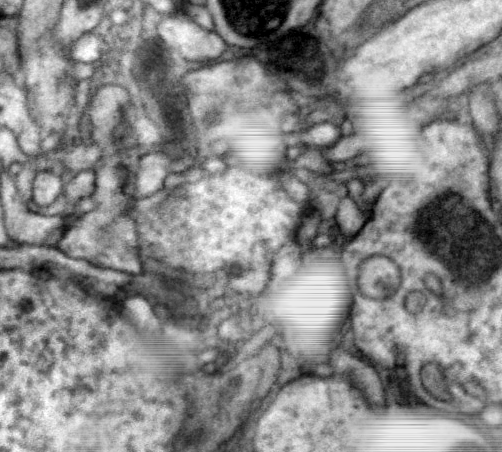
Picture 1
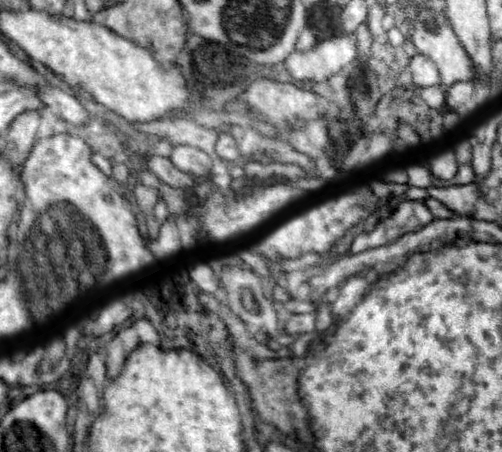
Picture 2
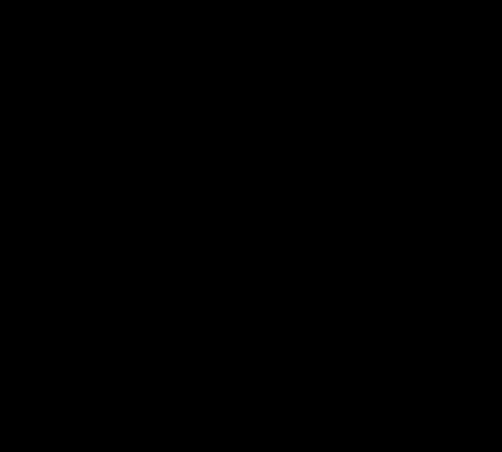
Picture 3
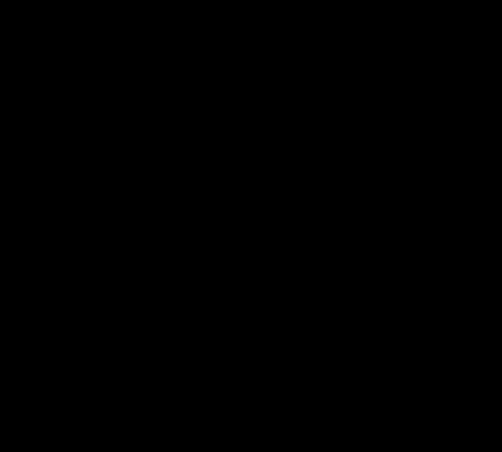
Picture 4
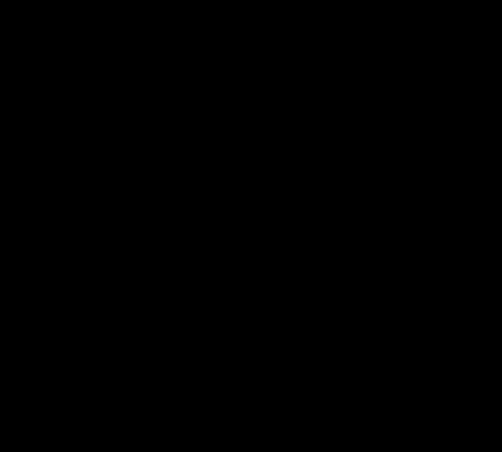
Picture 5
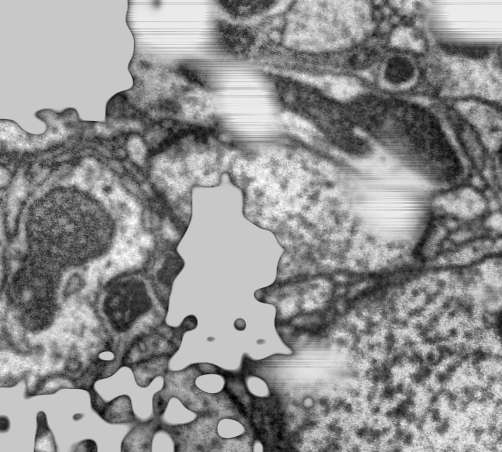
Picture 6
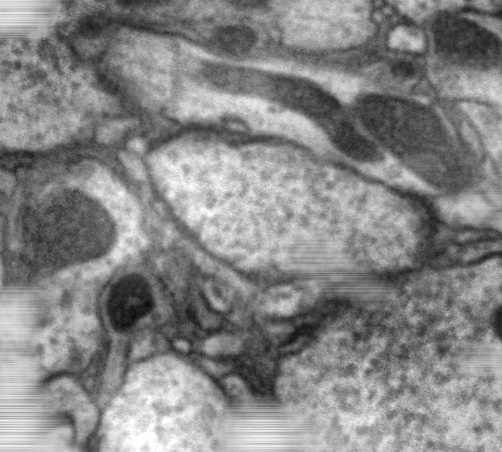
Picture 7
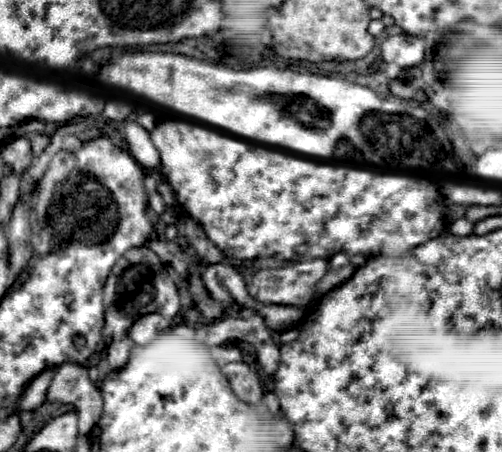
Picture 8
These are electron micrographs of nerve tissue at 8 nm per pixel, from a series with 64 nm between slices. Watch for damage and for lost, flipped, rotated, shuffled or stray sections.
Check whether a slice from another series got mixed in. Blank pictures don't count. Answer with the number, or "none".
none

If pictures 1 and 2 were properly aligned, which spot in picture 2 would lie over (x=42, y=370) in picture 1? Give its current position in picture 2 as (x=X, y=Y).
(x=448, y=348)

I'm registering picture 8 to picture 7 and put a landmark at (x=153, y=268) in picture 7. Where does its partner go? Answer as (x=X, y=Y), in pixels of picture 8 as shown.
(x=156, y=258)

